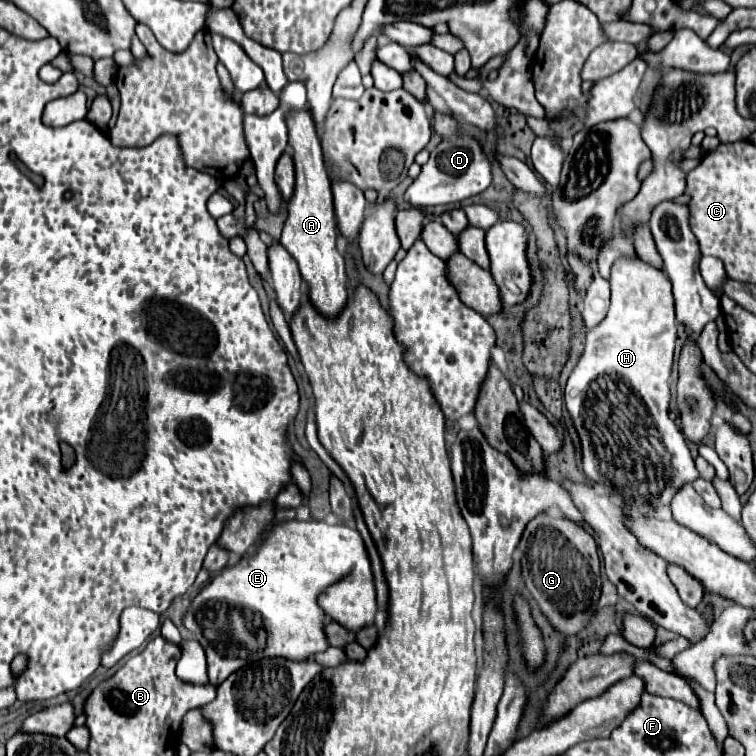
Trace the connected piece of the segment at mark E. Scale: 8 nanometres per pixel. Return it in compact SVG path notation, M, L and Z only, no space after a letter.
M273 521L257 549L249 555L243 555L235 565L225 567L219 575L211 577L203 591L193 597L191 607L185 611L181 619L185 629L191 631L205 649L209 683L223 683L231 673L255 659L285 657L293 661L303 661L319 651L325 651L329 647L323 633L325 615L353 633L372 625L377 612L377 602L370 565L363 539L357 533L357 529L349 529L347 525L329 525L325 521Z

